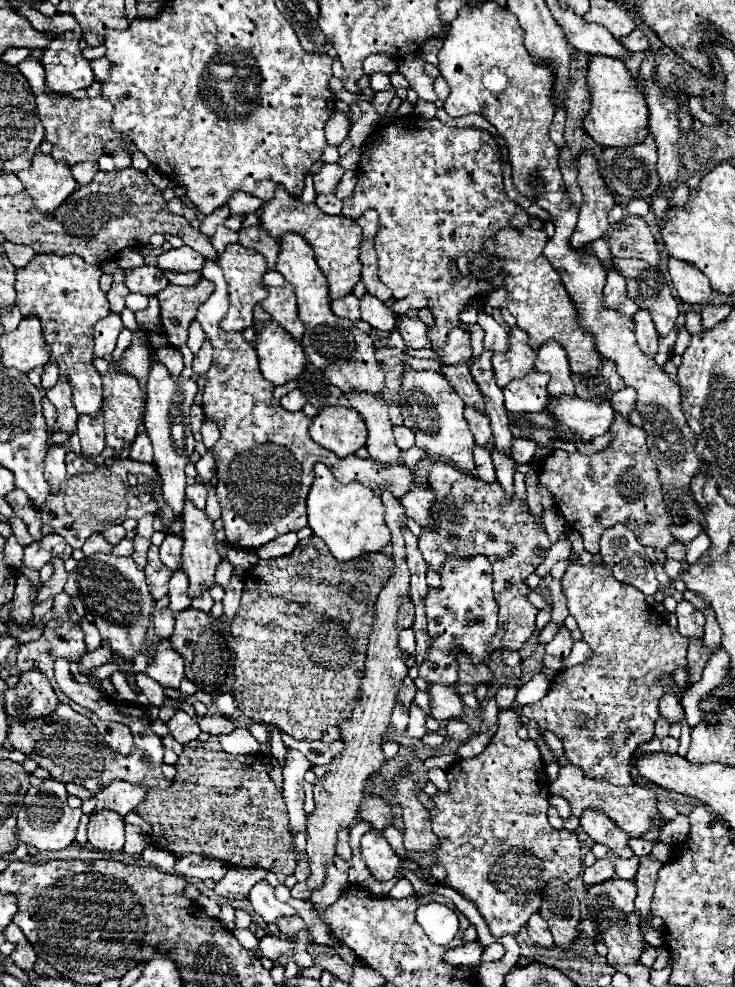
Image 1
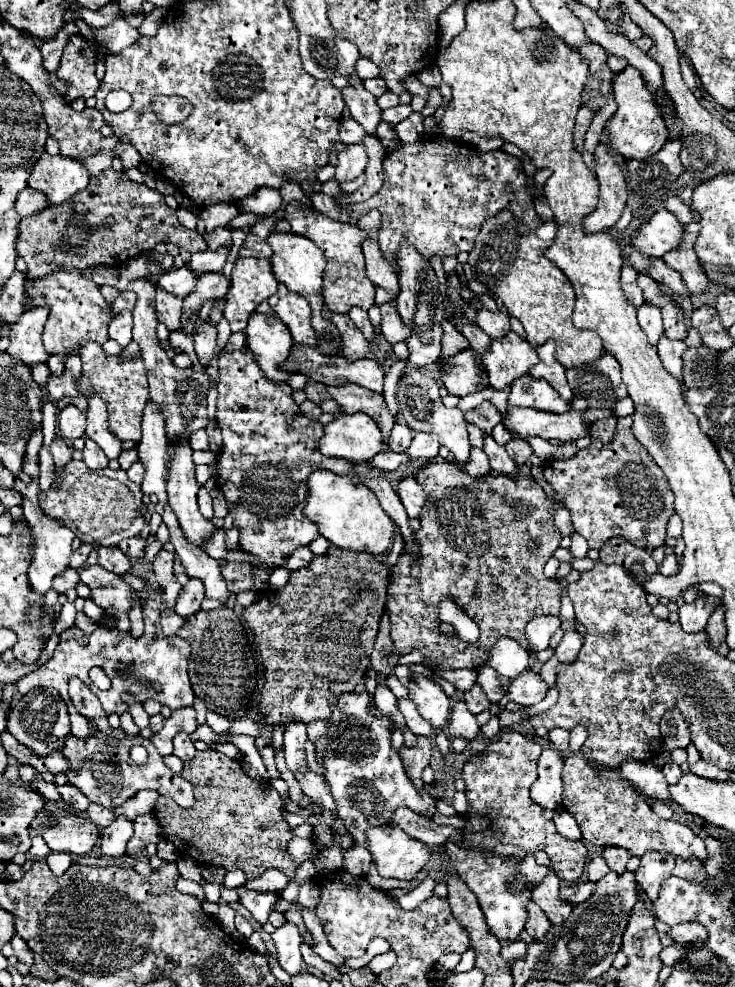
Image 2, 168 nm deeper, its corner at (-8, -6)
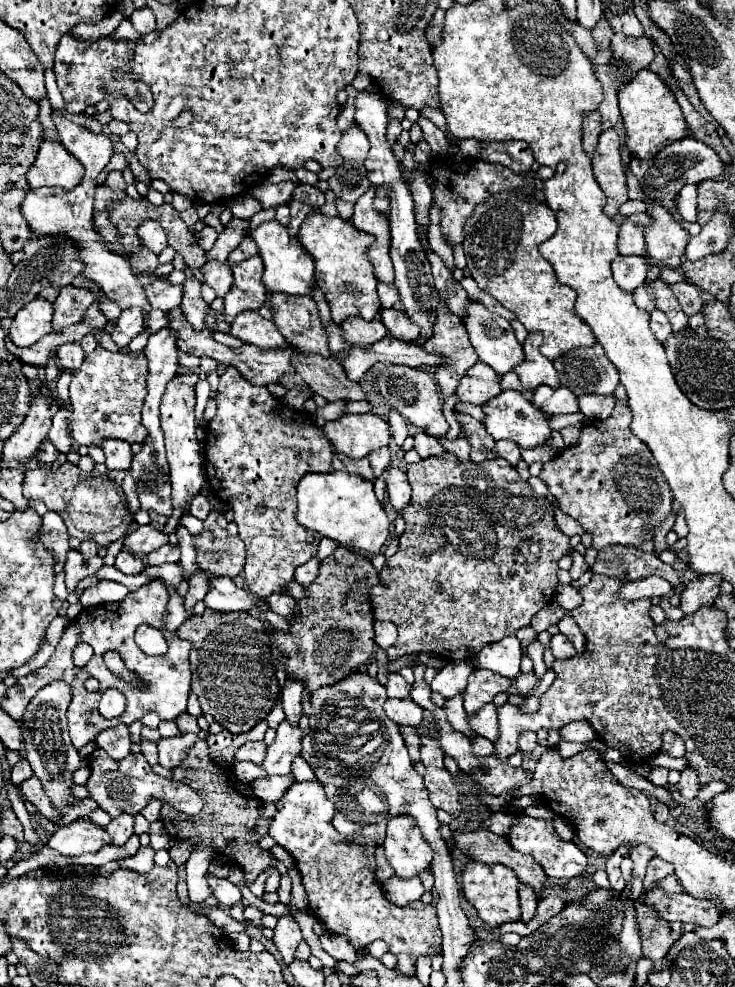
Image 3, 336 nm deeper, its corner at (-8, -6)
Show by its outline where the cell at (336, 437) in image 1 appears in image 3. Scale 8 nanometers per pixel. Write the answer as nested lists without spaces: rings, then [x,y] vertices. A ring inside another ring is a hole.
[[[372,412],[344,414],[340,420],[324,426],[322,430],[336,452],[346,454],[348,458],[364,458],[372,450],[390,444],[388,422]]]

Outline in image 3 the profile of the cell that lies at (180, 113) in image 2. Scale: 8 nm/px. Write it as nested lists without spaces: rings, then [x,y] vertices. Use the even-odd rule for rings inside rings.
[[[64,34],[58,42],[56,50],[56,62],[54,62],[54,74],[58,80],[58,88],[62,92],[66,110],[70,114],[82,114],[86,106],[96,106],[100,100],[112,96],[126,96],[138,112],[148,112],[154,104],[150,88],[128,74],[128,62],[132,60],[134,50],[128,48],[128,40],[114,40],[112,36],[98,38],[98,40],[80,40],[72,34]],[[118,82],[126,82],[126,88],[122,90]]]

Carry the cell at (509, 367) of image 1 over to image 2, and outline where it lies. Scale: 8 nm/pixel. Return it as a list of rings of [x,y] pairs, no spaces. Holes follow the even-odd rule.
[[[514,332],[502,340],[492,340],[490,350],[484,354],[484,368],[488,372],[490,386],[498,390],[512,386],[538,362],[540,358],[536,354],[536,348]]]

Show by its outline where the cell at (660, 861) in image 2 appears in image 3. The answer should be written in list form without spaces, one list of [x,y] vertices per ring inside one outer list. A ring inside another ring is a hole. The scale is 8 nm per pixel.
[[[652,858],[650,864],[648,864],[648,872],[646,872],[646,878],[644,878],[644,886],[646,888],[654,888],[662,878],[666,878],[668,874],[674,874],[674,866],[664,862],[662,858]]]

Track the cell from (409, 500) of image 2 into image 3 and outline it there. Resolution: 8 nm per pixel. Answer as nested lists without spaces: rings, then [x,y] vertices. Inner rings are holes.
[[[394,466],[388,468],[388,476],[386,476],[386,494],[390,504],[394,506],[394,510],[402,510],[408,504],[410,498],[410,486],[406,480],[406,474]]]

